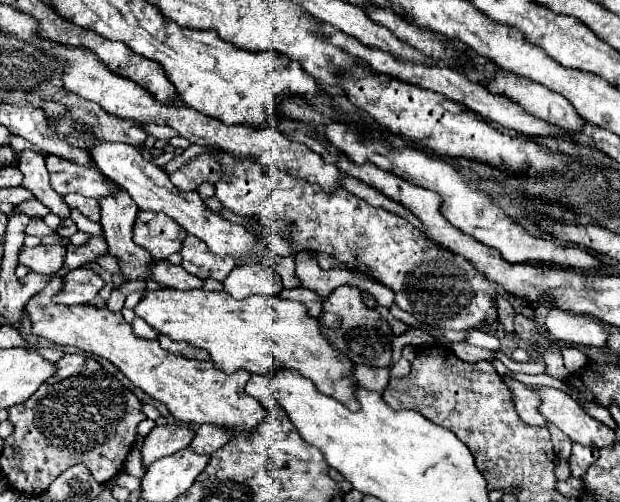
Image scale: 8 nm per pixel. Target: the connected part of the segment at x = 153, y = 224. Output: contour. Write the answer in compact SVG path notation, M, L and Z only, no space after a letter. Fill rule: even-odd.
M140 210L134 222L134 242L150 254L162 254L162 260L174 252L180 252L184 236L186 230L164 214Z

